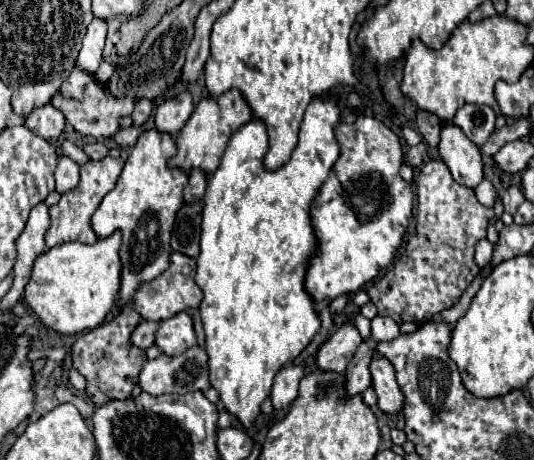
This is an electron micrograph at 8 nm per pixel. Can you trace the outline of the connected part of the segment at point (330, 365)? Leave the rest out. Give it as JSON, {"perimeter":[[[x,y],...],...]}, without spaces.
{"perimeter":[[[344,324],[316,352],[316,368],[342,374],[346,370],[350,358],[354,358],[360,344],[362,344],[362,338],[360,338],[356,326]]]}

